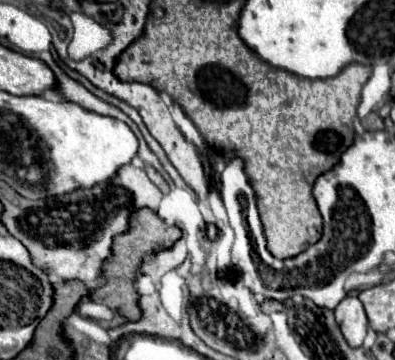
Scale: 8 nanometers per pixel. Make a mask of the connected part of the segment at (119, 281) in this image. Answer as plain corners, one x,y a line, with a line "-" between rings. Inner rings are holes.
139,208
133,210
129,216
129,230
113,238
111,246
111,256
103,262
103,280
105,284
101,288
93,288
91,296
99,296
101,304
109,306
113,312
113,320
109,322
99,322
103,328
113,328
119,326
121,322
139,318
141,310
137,306
137,292
133,288
133,274
137,274
137,266
141,264
141,258
155,254
161,248
169,248
177,238
181,238
181,230
175,226
167,226
153,210
149,208

